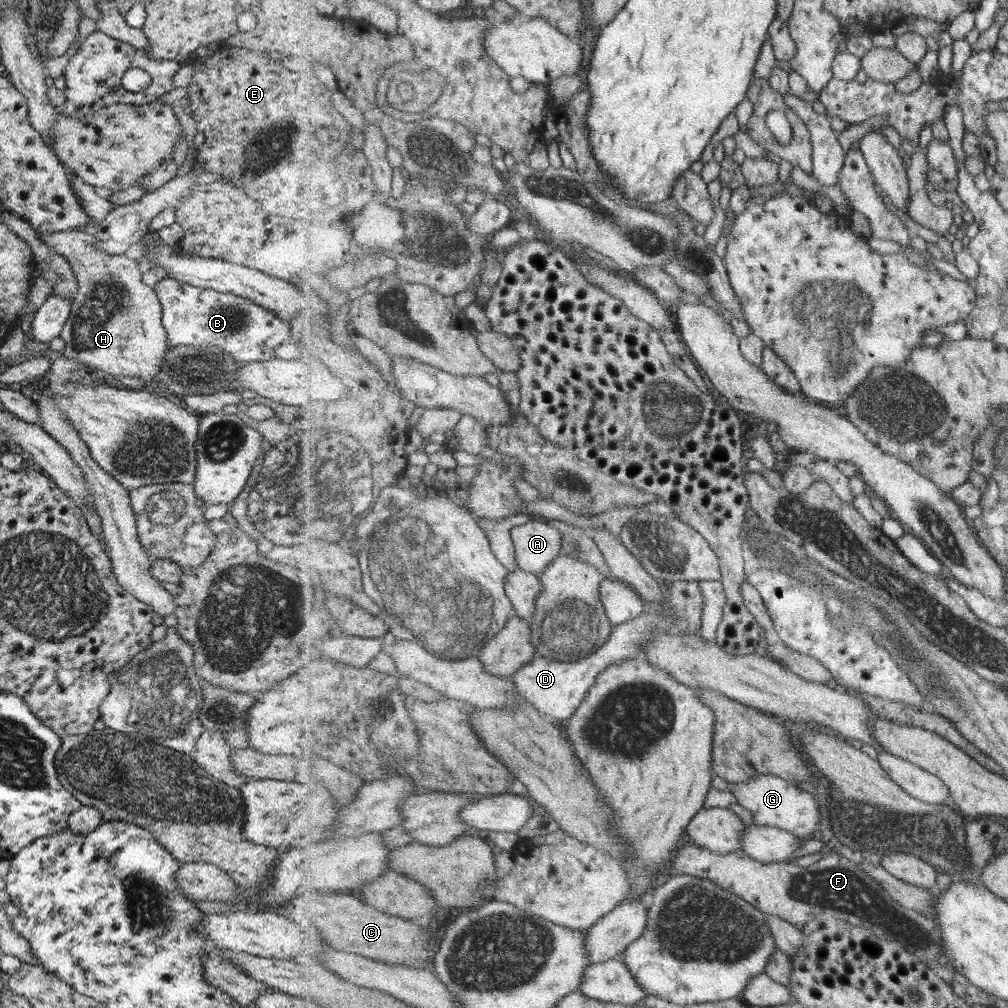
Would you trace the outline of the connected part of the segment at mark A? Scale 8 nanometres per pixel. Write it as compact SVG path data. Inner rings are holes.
M532 517L529 522L512 530L516 546L518 568L525 572L540 575L561 552L561 532L545 519Z

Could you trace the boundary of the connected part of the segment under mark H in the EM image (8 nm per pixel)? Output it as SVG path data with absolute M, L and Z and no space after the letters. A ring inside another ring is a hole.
M90 229L37 236L49 250L69 262L77 280L77 293L59 334L65 343L59 355L94 366L104 374L143 379L152 388L154 374L161 367L163 354L169 346L160 323L160 302L155 291L141 282L143 270L139 263L124 254L99 252L91 246Z

